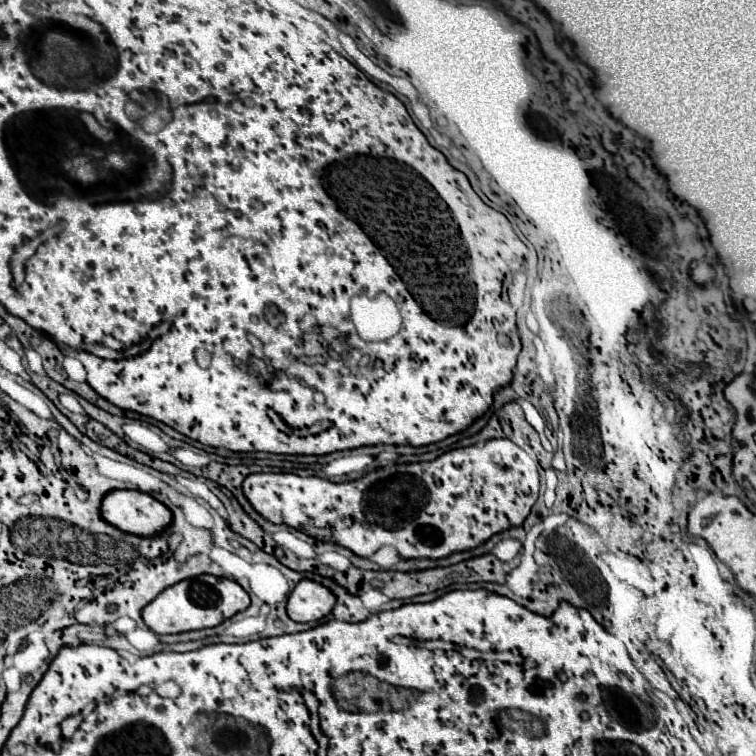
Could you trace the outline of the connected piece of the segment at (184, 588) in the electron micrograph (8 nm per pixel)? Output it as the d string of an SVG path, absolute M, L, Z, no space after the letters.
M198 575L180 581L170 589L164 589L154 601L150 601L150 605L146 605L146 609L142 611L142 619L158 635L182 633L182 631L216 627L224 619L230 619L238 611L244 611L248 605L250 597L236 581L214 575Z

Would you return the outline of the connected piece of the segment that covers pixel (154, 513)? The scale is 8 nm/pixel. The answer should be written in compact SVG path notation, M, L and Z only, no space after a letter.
M136 489L108 491L100 503L100 515L116 529L138 537L156 537L172 523L172 511L164 503Z

